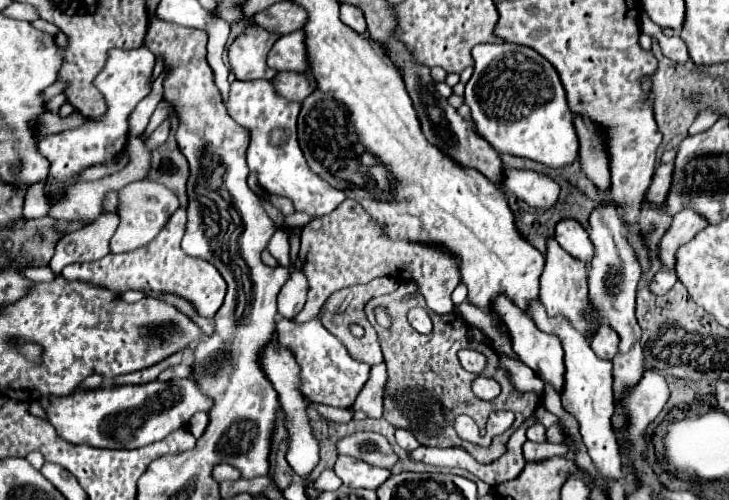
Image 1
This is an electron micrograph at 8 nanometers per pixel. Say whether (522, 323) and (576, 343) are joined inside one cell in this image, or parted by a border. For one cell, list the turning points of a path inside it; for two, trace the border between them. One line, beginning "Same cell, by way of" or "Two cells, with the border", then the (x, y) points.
Two cells, with the border (527, 311), (530, 318), (534, 320), (536, 326), (542, 332), (558, 336), (564, 349), (565, 374), (563, 375), (562, 391), (559, 393)

